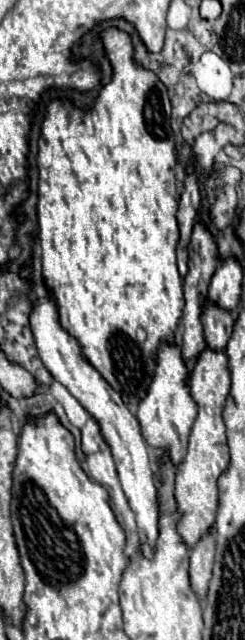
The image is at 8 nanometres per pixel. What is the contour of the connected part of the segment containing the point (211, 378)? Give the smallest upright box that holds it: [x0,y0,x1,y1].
[175,347,229,549]

